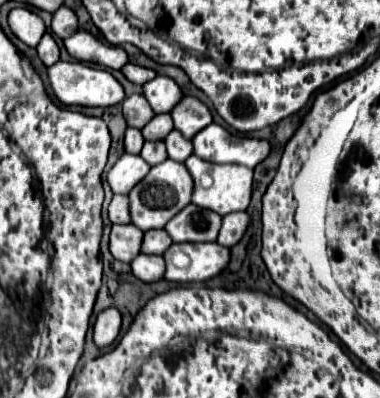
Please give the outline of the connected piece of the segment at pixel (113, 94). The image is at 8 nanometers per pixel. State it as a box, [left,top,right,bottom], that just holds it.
[47,62,125,106]

